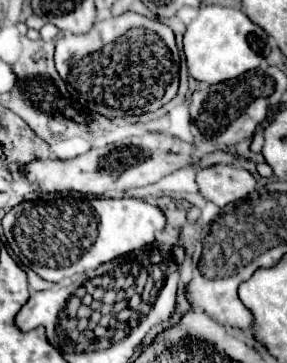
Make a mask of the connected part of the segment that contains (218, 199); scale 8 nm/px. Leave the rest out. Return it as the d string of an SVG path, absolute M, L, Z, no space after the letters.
M224 163L200 169L196 183L202 197L216 203L218 207L226 207L228 203L246 197L256 185L254 177L246 169Z

